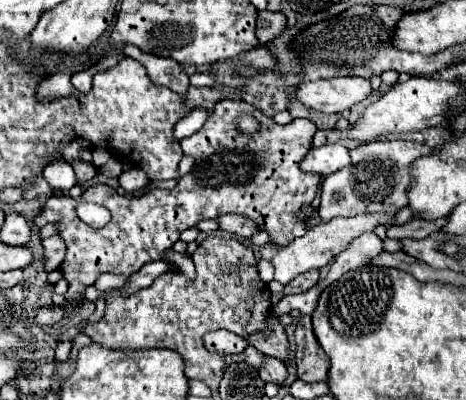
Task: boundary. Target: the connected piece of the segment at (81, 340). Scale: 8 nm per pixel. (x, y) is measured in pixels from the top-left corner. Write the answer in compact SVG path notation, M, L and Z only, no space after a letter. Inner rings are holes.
M79 332L75 338L73 338L73 346L71 346L71 360L75 360L77 358L77 354L79 354L79 350L83 348L83 346L89 346L91 344L91 338L89 336L85 336L85 332Z

